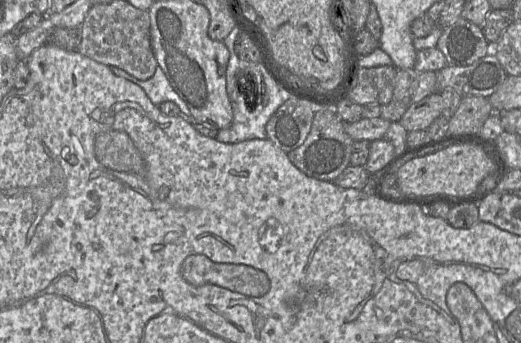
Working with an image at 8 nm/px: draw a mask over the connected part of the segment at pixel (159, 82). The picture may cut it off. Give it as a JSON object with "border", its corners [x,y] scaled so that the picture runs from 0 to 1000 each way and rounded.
{"border":[[[305,190],[301,192],[296,219],[284,233],[267,233],[248,213],[242,213],[238,204],[217,192],[209,195],[215,213],[223,222],[242,230],[271,254],[294,303],[307,306],[317,294],[330,294],[344,312],[353,335],[359,341],[369,338],[359,303],[334,262]]]}

